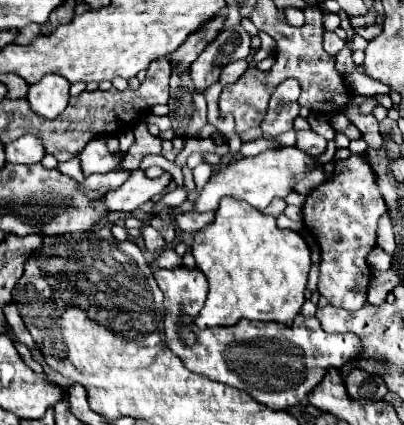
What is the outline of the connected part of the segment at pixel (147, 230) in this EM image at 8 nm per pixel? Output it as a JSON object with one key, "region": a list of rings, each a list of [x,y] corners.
{"region":[[[145,226],[143,232],[141,232],[141,236],[143,236],[145,248],[147,248],[149,252],[161,252],[161,250],[165,248],[165,240],[161,238],[161,234],[159,234],[153,226]]]}

